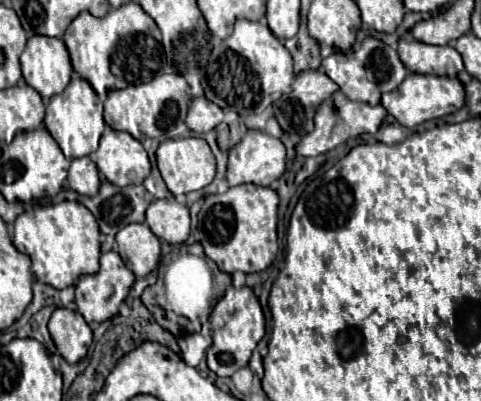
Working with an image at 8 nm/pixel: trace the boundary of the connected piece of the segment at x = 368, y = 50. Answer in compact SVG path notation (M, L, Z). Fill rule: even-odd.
M366 38L358 52L336 52L336 54L324 58L322 70L340 86L340 90L346 94L346 98L360 100L370 106L378 106L380 96L384 92L396 90L408 74L408 70L404 68L404 64L398 58L398 52L376 38Z

